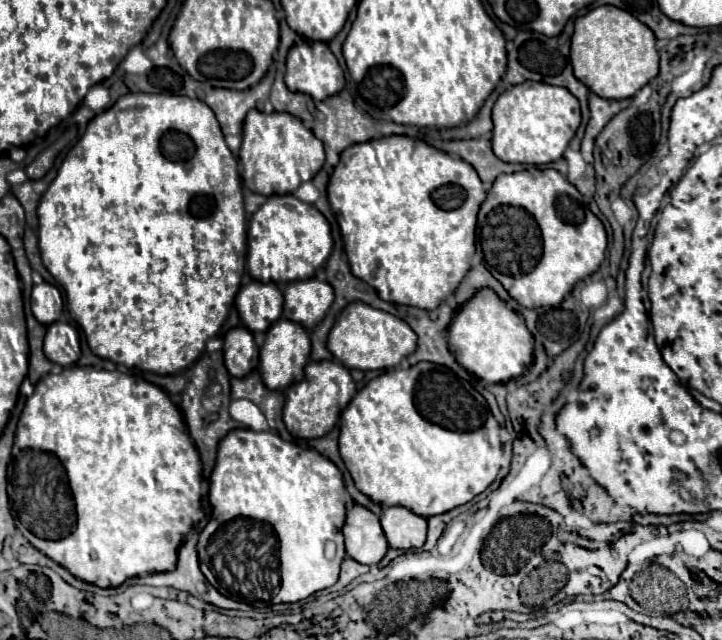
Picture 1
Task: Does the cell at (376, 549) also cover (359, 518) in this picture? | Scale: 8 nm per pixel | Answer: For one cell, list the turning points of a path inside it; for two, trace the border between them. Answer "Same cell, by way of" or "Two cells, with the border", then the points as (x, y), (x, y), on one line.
Same cell, by way of (371, 533)

